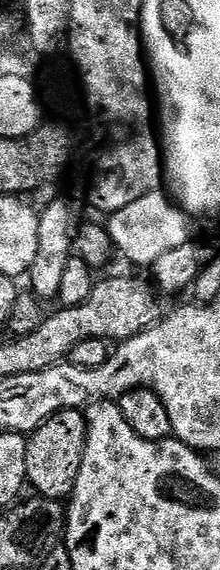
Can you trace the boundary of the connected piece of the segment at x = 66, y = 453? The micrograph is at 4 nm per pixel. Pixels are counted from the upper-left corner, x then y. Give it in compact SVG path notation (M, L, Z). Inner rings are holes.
M69 409L53 413L27 440L27 475L29 488L49 501L69 498L74 489L76 475L86 446L86 415L83 410Z

